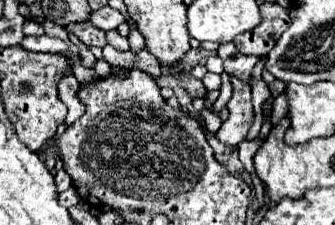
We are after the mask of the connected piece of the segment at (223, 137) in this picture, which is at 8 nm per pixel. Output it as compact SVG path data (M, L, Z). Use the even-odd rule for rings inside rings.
M232 78L232 86L234 86L234 92L228 102L230 116L216 132L216 138L230 148L238 148L238 144L244 142L248 136L248 130L254 120L254 112L252 112L250 84L244 80Z

